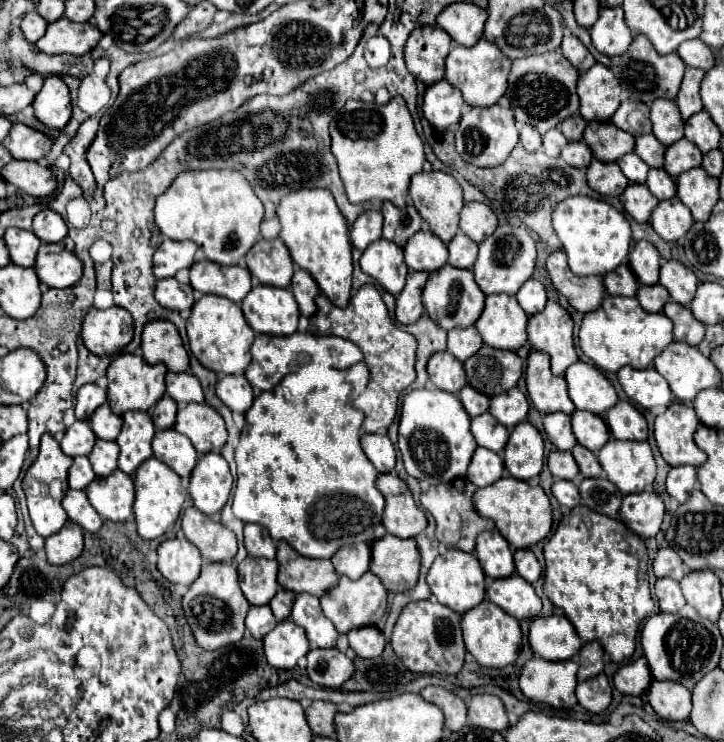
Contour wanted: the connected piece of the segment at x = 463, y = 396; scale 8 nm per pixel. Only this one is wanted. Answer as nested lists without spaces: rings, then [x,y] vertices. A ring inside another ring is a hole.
[[[466,385],[466,387],[460,391],[458,397],[460,397],[460,401],[462,401],[462,405],[464,405],[464,409],[468,411],[470,417],[476,417],[476,415],[488,411],[490,399],[488,399],[486,395],[478,393],[476,389],[472,389],[470,385]]]

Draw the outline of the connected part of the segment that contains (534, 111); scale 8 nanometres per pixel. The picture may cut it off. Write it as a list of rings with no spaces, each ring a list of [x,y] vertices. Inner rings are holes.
[[[550,51],[548,55],[532,55],[512,61],[512,71],[508,79],[506,97],[512,103],[516,121],[534,125],[540,133],[556,127],[566,117],[578,113],[578,95],[576,95],[578,71],[568,63],[560,51]]]

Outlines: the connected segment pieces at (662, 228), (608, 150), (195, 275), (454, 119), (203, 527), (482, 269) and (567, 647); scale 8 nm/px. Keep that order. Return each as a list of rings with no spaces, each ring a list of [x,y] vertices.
[[[678,197],[660,201],[650,217],[650,225],[664,241],[678,241],[688,233],[692,223],[692,213],[684,207]]]
[[[590,121],[590,123],[586,125],[586,129],[584,129],[584,141],[586,141],[586,145],[592,149],[594,157],[596,157],[598,161],[606,161],[606,163],[608,163],[608,161],[618,161],[622,155],[634,151],[634,137],[632,137],[630,133],[618,129],[618,127],[616,127],[614,123],[610,123],[610,121],[604,121],[604,123],[600,123],[600,121]]]
[[[204,259],[190,267],[190,285],[196,291],[220,295],[234,303],[242,303],[242,299],[252,289],[252,273],[246,267],[224,267]]]
[[[446,79],[436,81],[426,89],[422,111],[434,129],[446,131],[458,125],[462,109],[464,109],[462,93],[456,87],[452,87]]]
[[[194,507],[184,511],[182,531],[206,561],[230,561],[238,551],[236,535]]]
[[[504,223],[504,225],[498,225],[498,229],[480,243],[480,253],[472,271],[474,271],[476,283],[486,295],[492,295],[492,293],[516,295],[518,289],[532,277],[534,265],[536,265],[536,243],[530,237],[528,229]]]
[[[564,615],[536,617],[530,623],[528,641],[534,655],[548,661],[572,659],[582,647],[582,639]]]

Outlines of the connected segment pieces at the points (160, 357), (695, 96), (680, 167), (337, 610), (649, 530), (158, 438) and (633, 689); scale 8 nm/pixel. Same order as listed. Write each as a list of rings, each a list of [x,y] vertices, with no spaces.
[[[150,321],[142,333],[142,351],[146,363],[164,363],[168,371],[188,371],[188,353],[178,335],[178,329],[170,321]]]
[[[686,67],[684,79],[682,79],[682,87],[680,93],[676,97],[678,109],[682,113],[682,119],[686,121],[688,117],[692,117],[694,113],[702,111],[702,99],[700,99],[700,83],[702,83],[704,71],[702,69],[694,69],[694,67]]]
[[[680,139],[674,145],[666,147],[664,169],[672,177],[678,177],[680,173],[692,167],[700,167],[700,163],[702,163],[702,151],[688,139]]]
[[[364,573],[358,581],[352,581],[348,577],[340,577],[340,583],[320,597],[320,605],[324,615],[336,625],[338,633],[348,633],[358,627],[376,625],[376,621],[386,613],[388,605],[388,591],[380,583],[380,579],[374,573]]]
[[[656,493],[626,495],[620,507],[620,519],[640,539],[654,537],[664,521],[664,503]]]
[[[176,429],[156,431],[152,439],[152,449],[154,457],[172,467],[180,477],[190,477],[198,455],[186,435],[178,433]]]
[[[640,657],[628,665],[622,665],[614,673],[614,687],[624,695],[642,695],[652,683],[646,657]]]

